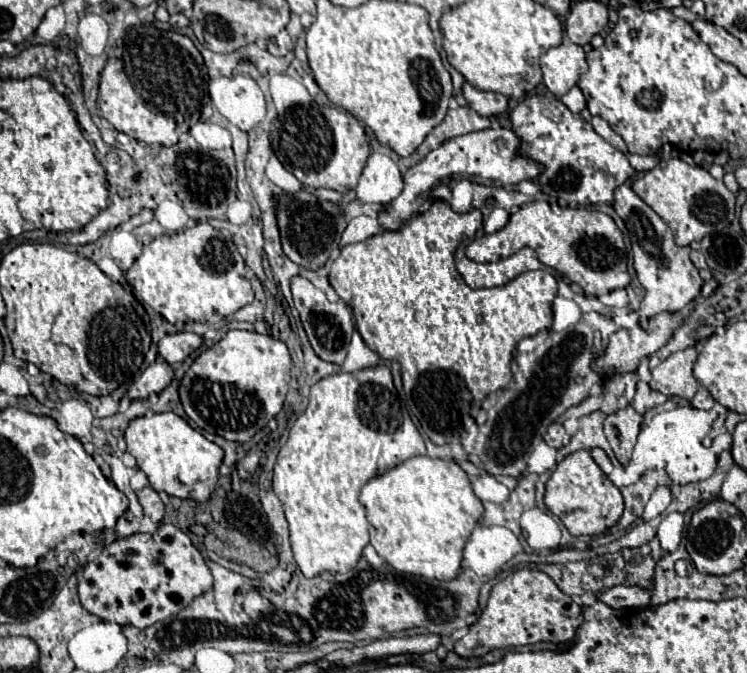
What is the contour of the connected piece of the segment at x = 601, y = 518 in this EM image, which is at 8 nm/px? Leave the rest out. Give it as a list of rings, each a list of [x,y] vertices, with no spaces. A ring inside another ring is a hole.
[[[573,452],[557,464],[547,482],[545,506],[561,518],[561,522],[573,536],[601,534],[603,530],[619,522],[625,508],[619,488],[615,488],[615,484],[603,474],[591,452]]]

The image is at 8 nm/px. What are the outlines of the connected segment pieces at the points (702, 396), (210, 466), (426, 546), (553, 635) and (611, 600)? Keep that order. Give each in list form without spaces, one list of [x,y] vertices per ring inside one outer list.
[[[701,388],[693,398],[691,398],[691,406],[701,408],[701,410],[711,410],[715,406],[713,396],[707,392],[707,388]]]
[[[175,412],[135,418],[125,430],[125,442],[127,452],[137,460],[137,466],[145,472],[153,490],[197,502],[205,502],[213,494],[219,478],[223,450],[193,430],[187,420]]]
[[[415,456],[387,474],[369,480],[359,496],[371,524],[371,546],[395,570],[453,580],[459,574],[463,546],[477,526],[483,504],[473,494],[467,474],[453,462]]]
[[[521,568],[493,586],[485,610],[455,642],[453,650],[459,656],[483,656],[489,650],[507,646],[525,646],[535,642],[563,644],[575,636],[579,624],[581,606],[575,604],[571,596],[563,594],[545,572]]]
[[[613,586],[599,596],[611,608],[645,608],[651,602],[651,590],[641,586]]]

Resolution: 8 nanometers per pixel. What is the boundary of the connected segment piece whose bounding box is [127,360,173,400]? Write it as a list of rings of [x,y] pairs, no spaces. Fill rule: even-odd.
[[[165,360],[153,362],[149,368],[145,368],[127,390],[127,396],[131,400],[145,400],[153,392],[161,392],[173,378],[173,370]]]

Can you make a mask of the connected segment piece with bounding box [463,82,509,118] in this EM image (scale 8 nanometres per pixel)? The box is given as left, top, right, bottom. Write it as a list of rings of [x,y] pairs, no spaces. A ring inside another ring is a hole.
[[[467,82],[463,84],[463,96],[471,104],[471,108],[483,118],[491,118],[491,116],[497,118],[497,116],[503,116],[509,110],[509,100],[503,94],[481,92]]]

